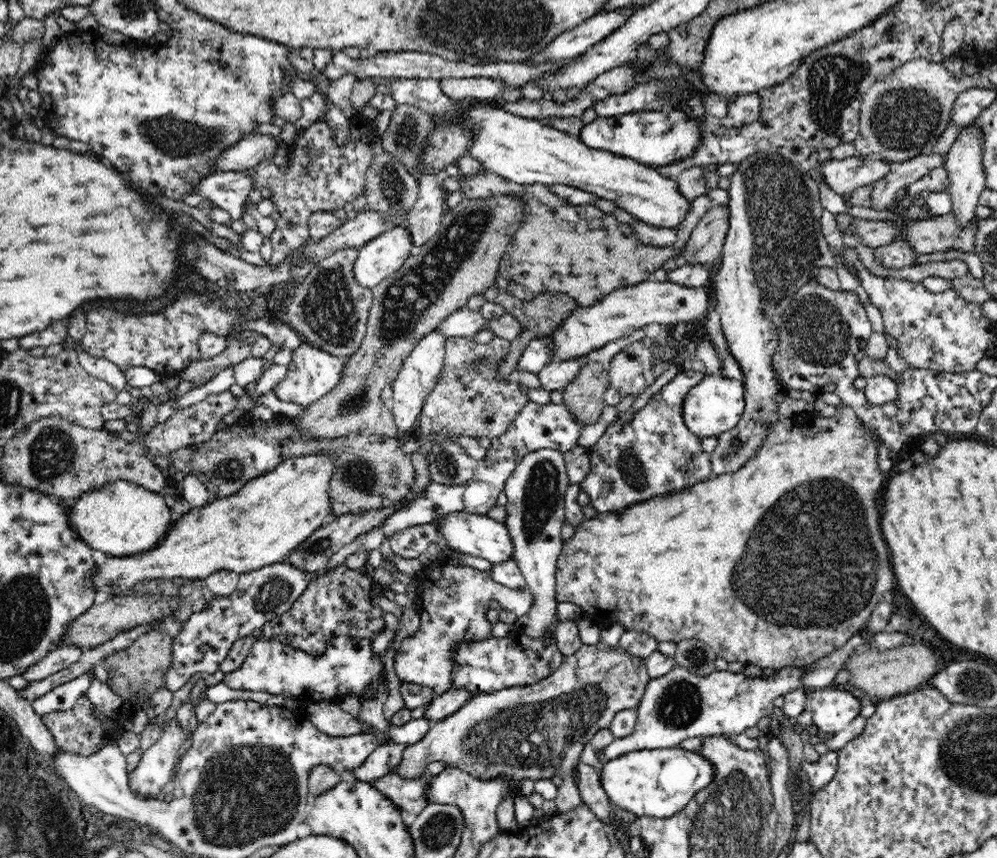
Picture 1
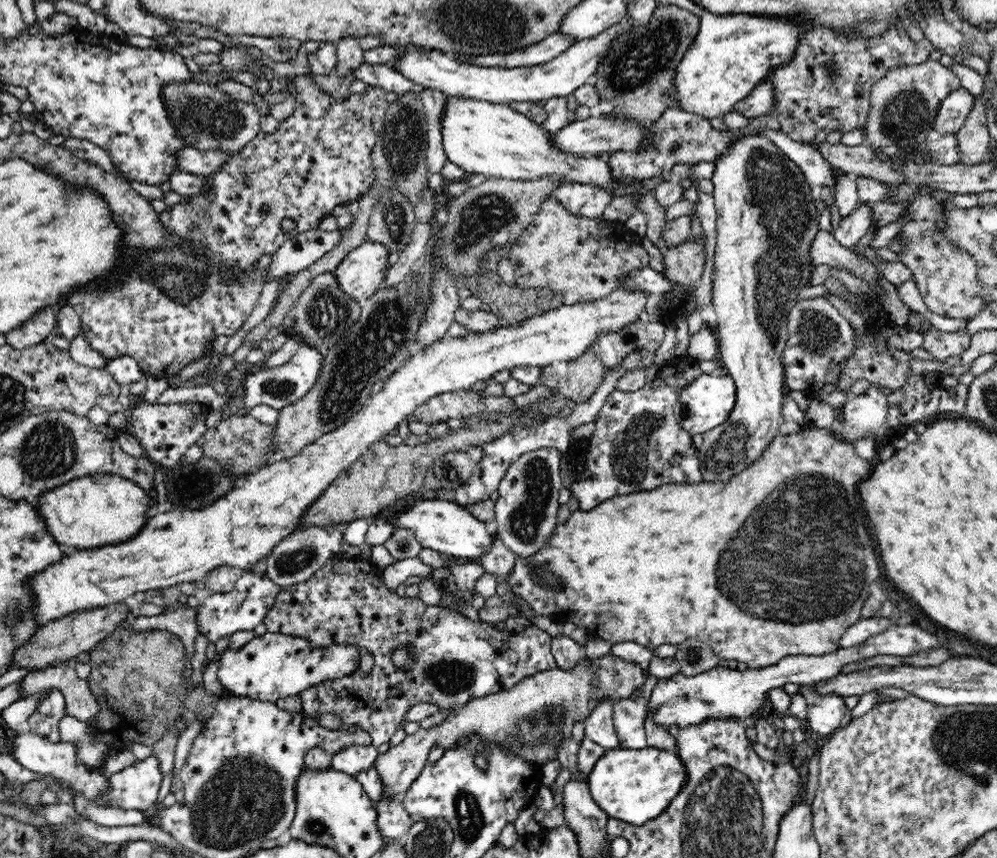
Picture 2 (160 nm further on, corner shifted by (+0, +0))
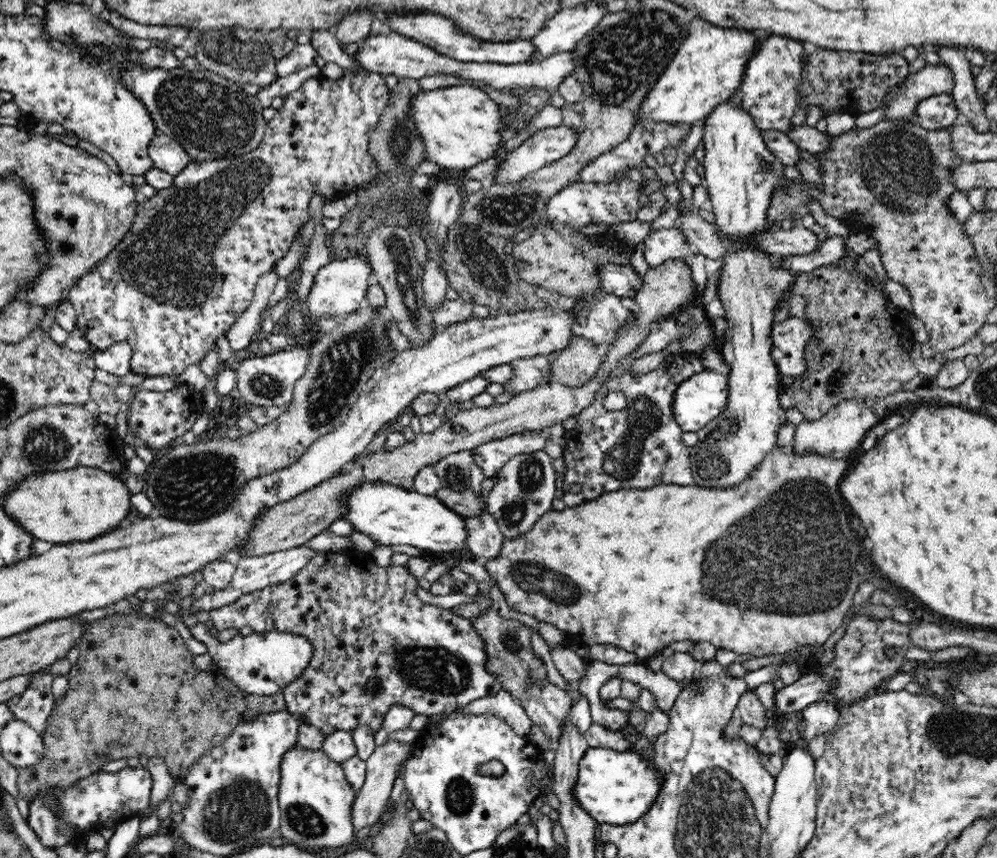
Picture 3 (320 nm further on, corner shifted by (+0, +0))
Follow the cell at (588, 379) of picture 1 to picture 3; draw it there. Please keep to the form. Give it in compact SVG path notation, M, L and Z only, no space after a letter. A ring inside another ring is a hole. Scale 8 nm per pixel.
M584 336L574 339L551 365L556 382L572 388L588 384L601 366L597 350Z

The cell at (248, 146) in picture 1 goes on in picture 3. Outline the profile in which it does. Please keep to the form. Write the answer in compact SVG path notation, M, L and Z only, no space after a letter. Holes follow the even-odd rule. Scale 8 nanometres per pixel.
M157 133L150 142L149 156L152 157L154 167L176 176L188 167L194 160L185 148L174 139Z

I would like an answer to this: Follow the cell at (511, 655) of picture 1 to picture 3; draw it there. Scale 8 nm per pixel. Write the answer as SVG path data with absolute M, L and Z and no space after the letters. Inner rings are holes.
M355 548L345 549L343 551L318 551L318 554L300 569L293 577L290 577L282 584L273 584L258 589L248 594L239 596L234 602L215 608L209 611L209 618L212 619L215 632L226 630L226 628L240 628L251 626L256 632L288 632L290 634L304 636L306 640L313 643L316 648L312 666L302 674L296 682L292 682L281 693L285 696L287 710L297 716L303 716L312 727L320 729L324 734L333 734L334 731L348 731L350 734L353 728L360 725L366 725L376 732L382 730L384 726L385 714L394 705L402 705L411 708L415 714L424 714L427 717L434 714L448 714L460 706L464 706L478 698L485 696L494 696L499 690L504 689L502 681L498 679L496 673L488 671L488 649L486 649L486 640L480 635L477 627L468 618L462 618L454 614L451 609L443 609L432 604L424 604L416 595L417 579L408 572L407 566L388 566L382 568L374 563L374 560L368 553L357 551Z

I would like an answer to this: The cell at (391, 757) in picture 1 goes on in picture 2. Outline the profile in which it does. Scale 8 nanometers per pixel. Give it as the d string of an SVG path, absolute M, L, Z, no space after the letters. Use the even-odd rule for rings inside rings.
M351 744L334 753L332 768L337 772L356 776L358 772L374 768L374 761L380 756L378 747Z

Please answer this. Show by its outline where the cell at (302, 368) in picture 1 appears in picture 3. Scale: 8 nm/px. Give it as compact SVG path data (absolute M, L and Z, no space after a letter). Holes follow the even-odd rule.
M291 348L280 352L270 352L264 356L251 356L242 360L236 369L236 386L239 395L252 406L280 407L290 404L293 388L297 380L306 372L310 364L310 351Z

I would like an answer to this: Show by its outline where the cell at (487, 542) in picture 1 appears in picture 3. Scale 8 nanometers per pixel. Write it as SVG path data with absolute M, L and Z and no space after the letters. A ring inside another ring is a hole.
M364 484L348 496L350 512L345 516L355 530L367 534L379 545L389 549L408 544L427 552L468 554L468 527L466 519L452 512L435 496L426 496L414 490L392 484Z

